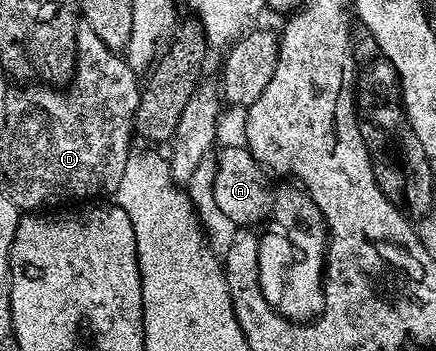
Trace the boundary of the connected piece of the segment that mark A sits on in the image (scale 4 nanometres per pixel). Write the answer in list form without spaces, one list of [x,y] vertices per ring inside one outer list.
[[[228,145],[223,148],[220,159],[215,160],[216,176],[214,177],[214,201],[218,209],[230,217],[238,225],[256,225],[259,219],[268,219],[273,215],[284,226],[288,239],[261,238],[258,253],[259,284],[263,296],[271,307],[280,314],[295,322],[303,322],[305,317],[314,315],[324,299],[323,270],[326,266],[326,224],[316,203],[309,197],[307,191],[299,186],[287,187],[287,182],[280,181],[277,187],[268,184],[269,176],[265,168],[256,162],[251,151],[240,145]]]

